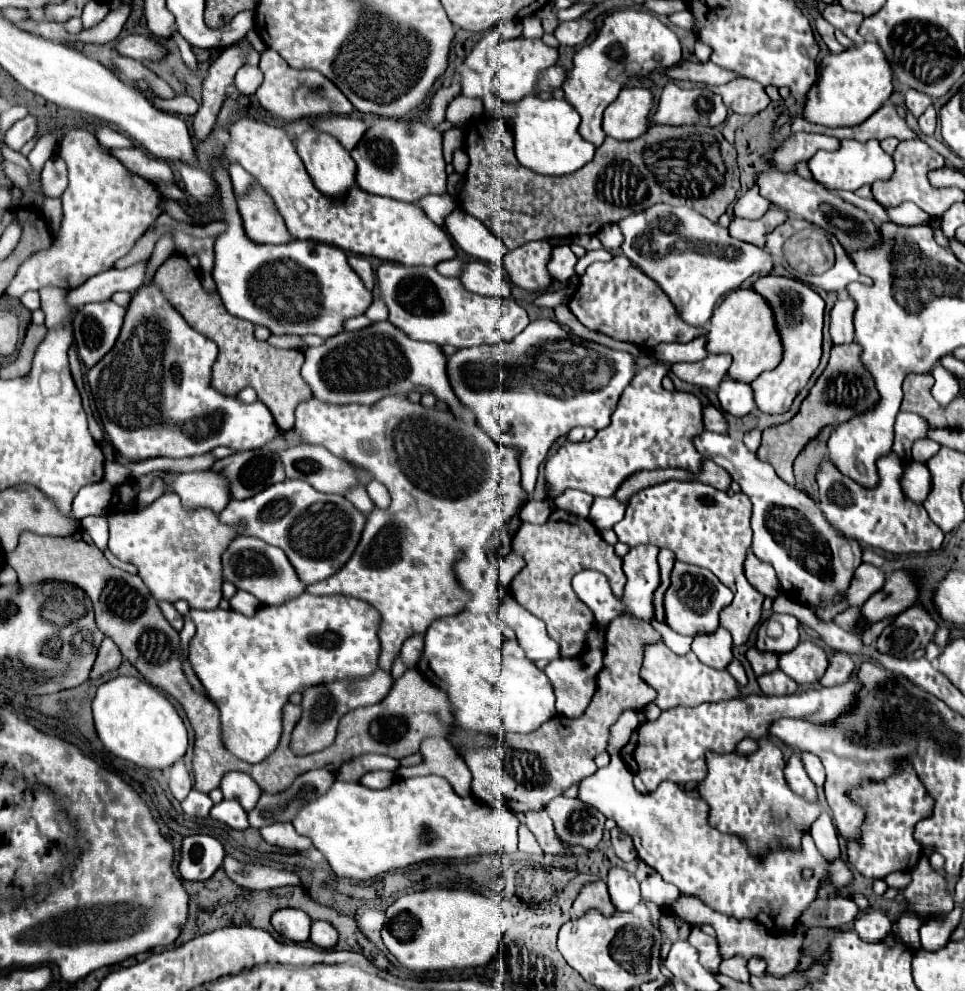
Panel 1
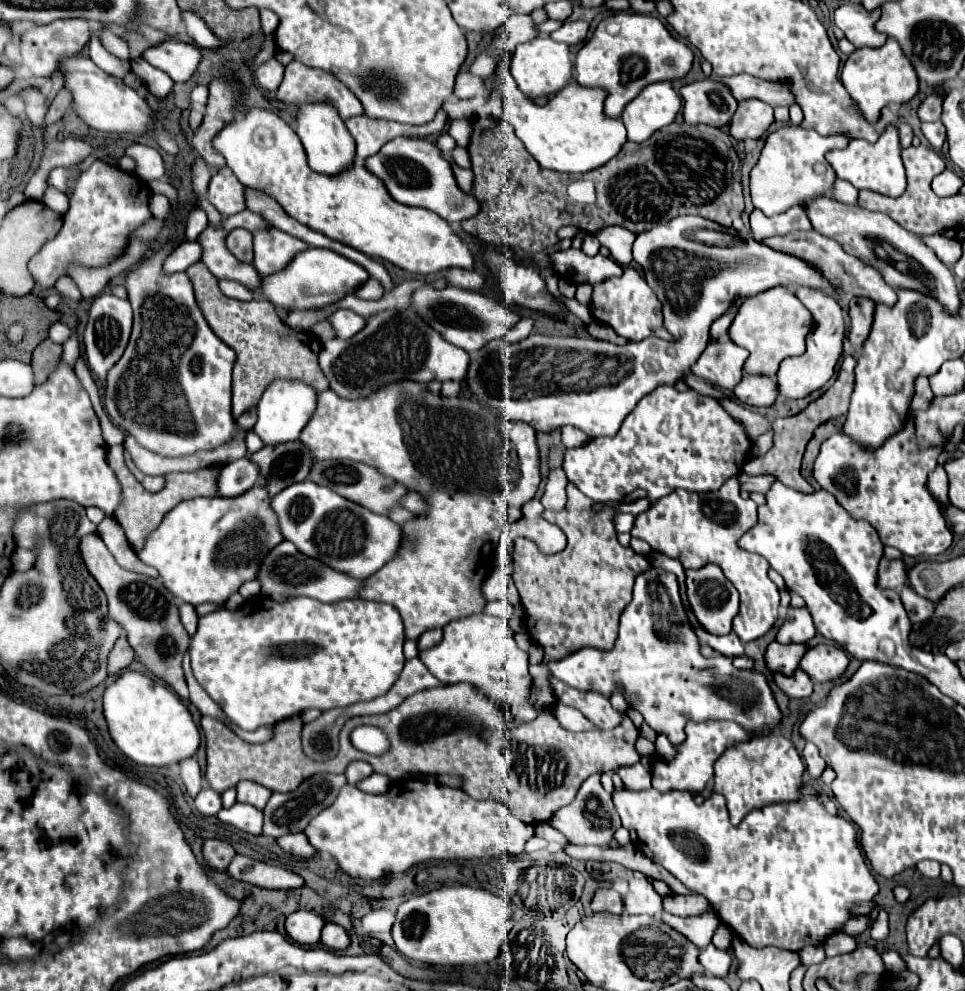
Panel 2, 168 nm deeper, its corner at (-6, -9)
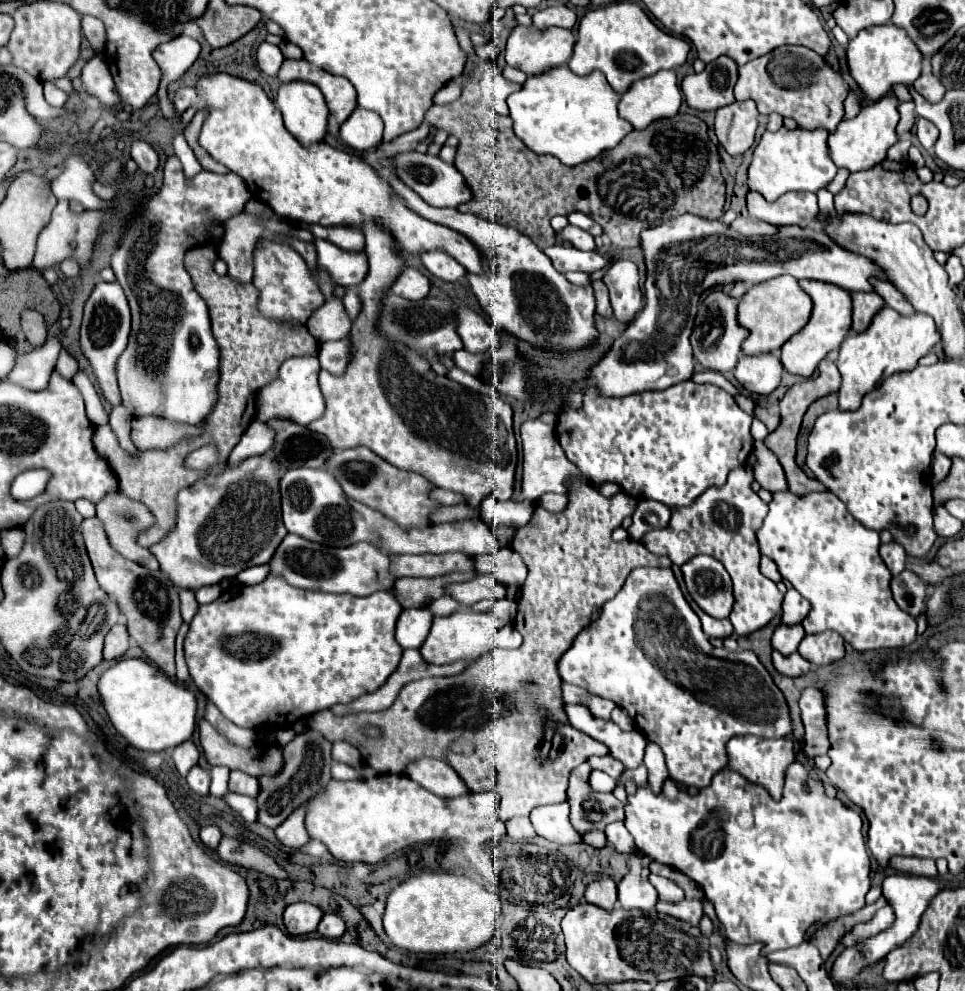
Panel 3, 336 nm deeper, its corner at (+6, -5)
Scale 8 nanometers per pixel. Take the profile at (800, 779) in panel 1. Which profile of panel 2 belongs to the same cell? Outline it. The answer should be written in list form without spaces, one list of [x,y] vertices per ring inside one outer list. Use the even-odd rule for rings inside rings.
[[[806,742],[806,748],[804,748],[802,756],[804,756],[804,762],[806,762],[806,766],[808,766],[810,776],[812,776],[812,778],[820,778],[820,774],[822,774],[824,768],[826,768],[826,762],[824,762],[824,758],[820,756],[820,752],[816,750],[816,746],[814,746],[812,742]]]

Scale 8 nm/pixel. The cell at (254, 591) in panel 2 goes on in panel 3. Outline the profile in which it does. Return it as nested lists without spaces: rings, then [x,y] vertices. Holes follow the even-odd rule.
[[[264,564],[264,566],[252,566],[248,570],[242,570],[236,576],[236,580],[240,584],[244,584],[244,586],[254,586],[254,584],[260,584],[266,576],[268,576],[268,564]]]

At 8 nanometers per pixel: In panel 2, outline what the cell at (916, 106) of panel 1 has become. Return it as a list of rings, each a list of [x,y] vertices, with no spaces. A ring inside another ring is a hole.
[[[932,92],[928,94],[920,108],[918,108],[918,116],[922,122],[932,122],[932,120],[940,120],[940,114],[942,114],[942,100],[944,100],[944,94],[940,92]]]

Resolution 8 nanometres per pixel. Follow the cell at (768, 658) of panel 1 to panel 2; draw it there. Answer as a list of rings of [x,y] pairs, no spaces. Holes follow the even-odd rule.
[[[772,642],[766,650],[766,664],[770,670],[774,672],[784,672],[786,676],[792,674],[798,664],[800,658],[804,656],[804,652],[808,650],[808,644],[780,644],[780,642]]]

